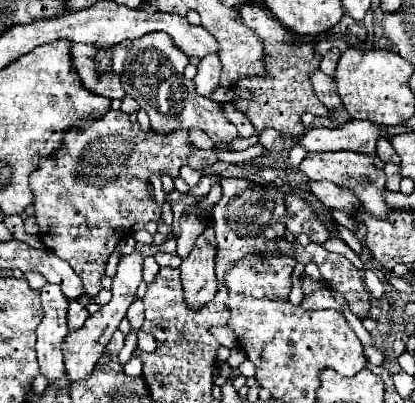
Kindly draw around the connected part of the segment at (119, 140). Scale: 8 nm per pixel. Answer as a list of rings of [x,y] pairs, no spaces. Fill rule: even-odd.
[[[109,110],[103,118],[91,122],[87,130],[89,136],[79,162],[69,154],[57,152],[51,158],[43,158],[39,168],[29,176],[29,188],[33,192],[41,242],[71,264],[83,280],[87,296],[95,298],[101,290],[107,258],[115,246],[129,236],[135,224],[157,222],[161,218],[159,204],[147,188],[151,174],[179,178],[181,166],[189,162],[195,148],[189,142],[189,130],[159,134],[149,128],[145,132],[139,122],[131,122],[121,110]]]

